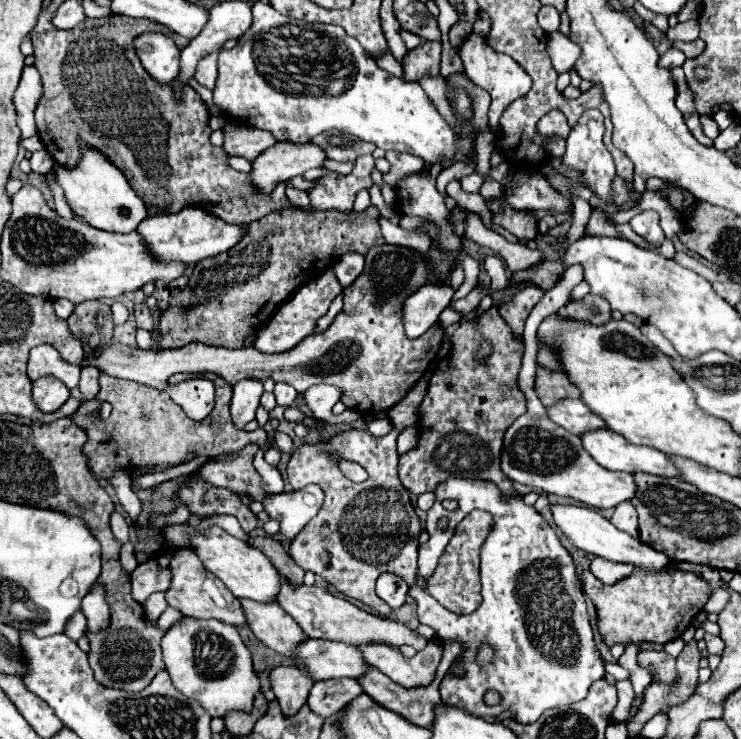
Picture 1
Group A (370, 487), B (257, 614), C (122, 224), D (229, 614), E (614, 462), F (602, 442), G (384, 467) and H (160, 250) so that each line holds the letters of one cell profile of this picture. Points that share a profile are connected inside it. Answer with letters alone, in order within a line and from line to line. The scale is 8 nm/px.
A G
B
C
D
E F
H

